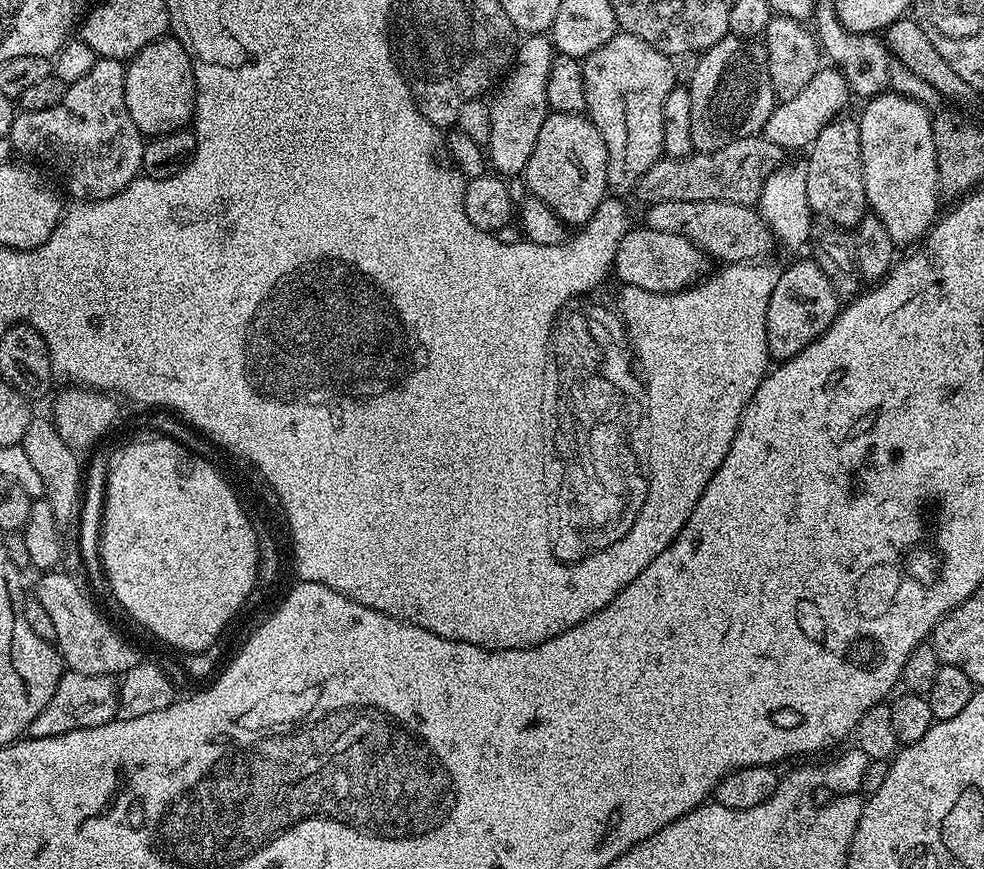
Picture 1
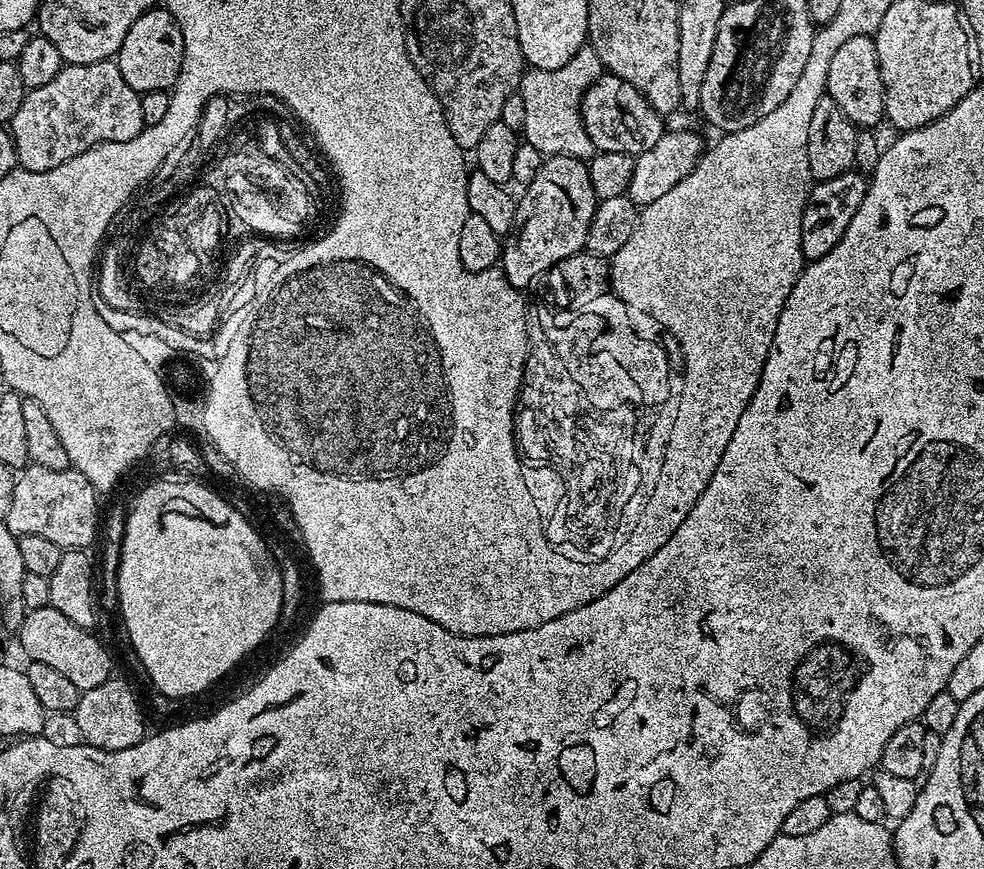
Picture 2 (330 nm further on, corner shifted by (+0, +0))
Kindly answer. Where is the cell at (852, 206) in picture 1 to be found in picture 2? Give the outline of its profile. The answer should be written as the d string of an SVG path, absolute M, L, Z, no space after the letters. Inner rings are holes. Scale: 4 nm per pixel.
M872 36L850 38L843 46L838 46L838 51L830 62L826 94L834 98L842 114L857 129L875 129L876 123L884 120L884 87L878 66L876 41Z

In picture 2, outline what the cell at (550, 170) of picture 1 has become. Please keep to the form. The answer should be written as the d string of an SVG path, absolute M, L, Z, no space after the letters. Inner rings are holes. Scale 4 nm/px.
M550 156L532 176L528 189L516 202L514 226L503 237L498 267L510 286L528 290L532 280L543 277L562 258L585 251L586 234L597 206L585 161L573 156Z

